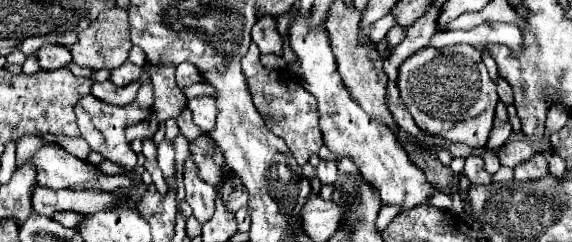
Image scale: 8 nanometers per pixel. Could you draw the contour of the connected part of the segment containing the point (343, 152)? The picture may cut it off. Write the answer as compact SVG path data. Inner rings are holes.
M296 16L296 22L290 26L290 44L294 54L300 58L300 84L316 96L318 100L318 114L320 114L320 130L324 134L324 144L336 154L336 158L348 156L352 158L362 176L378 188L380 198L384 204L400 206L402 210L410 210L418 204L426 204L430 196L436 192L434 186L428 182L426 174L410 162L404 148L398 144L394 134L382 126L380 122L372 120L352 96L348 96L348 88L340 80L336 72L336 60L332 48L328 44L328 34L324 28L310 30L310 20Z

